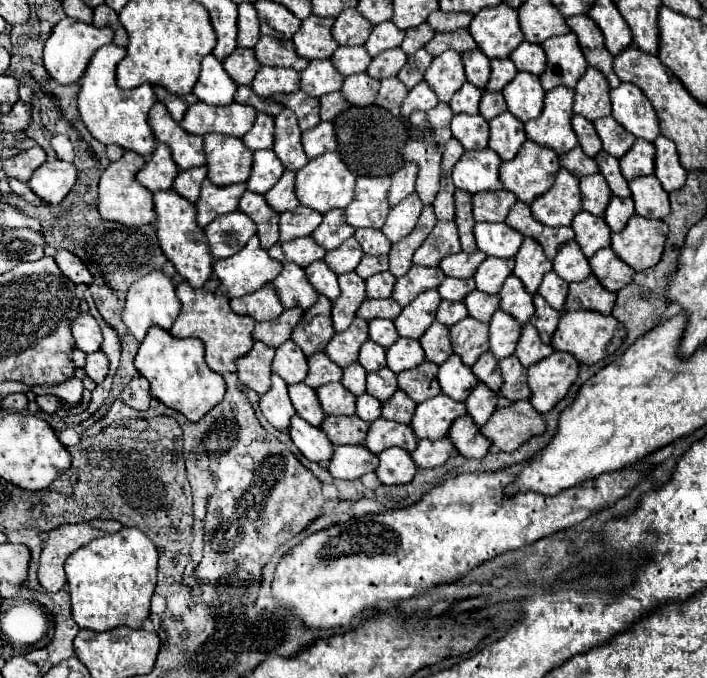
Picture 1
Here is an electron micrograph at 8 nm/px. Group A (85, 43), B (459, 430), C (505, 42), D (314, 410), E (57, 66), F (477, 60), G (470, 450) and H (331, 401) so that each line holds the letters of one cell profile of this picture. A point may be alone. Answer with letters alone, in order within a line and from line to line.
A E
B G
C
D
F
H

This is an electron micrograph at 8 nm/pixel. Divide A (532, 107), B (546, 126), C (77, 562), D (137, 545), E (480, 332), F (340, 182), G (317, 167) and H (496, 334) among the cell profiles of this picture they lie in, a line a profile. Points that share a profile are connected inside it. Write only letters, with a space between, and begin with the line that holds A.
A
B
C D
E
F G
H

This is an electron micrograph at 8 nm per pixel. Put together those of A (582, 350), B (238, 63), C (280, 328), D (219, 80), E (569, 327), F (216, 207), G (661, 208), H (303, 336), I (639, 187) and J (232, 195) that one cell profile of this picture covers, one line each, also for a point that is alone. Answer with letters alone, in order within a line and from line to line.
A E
B
C
D
F J
G I
H

